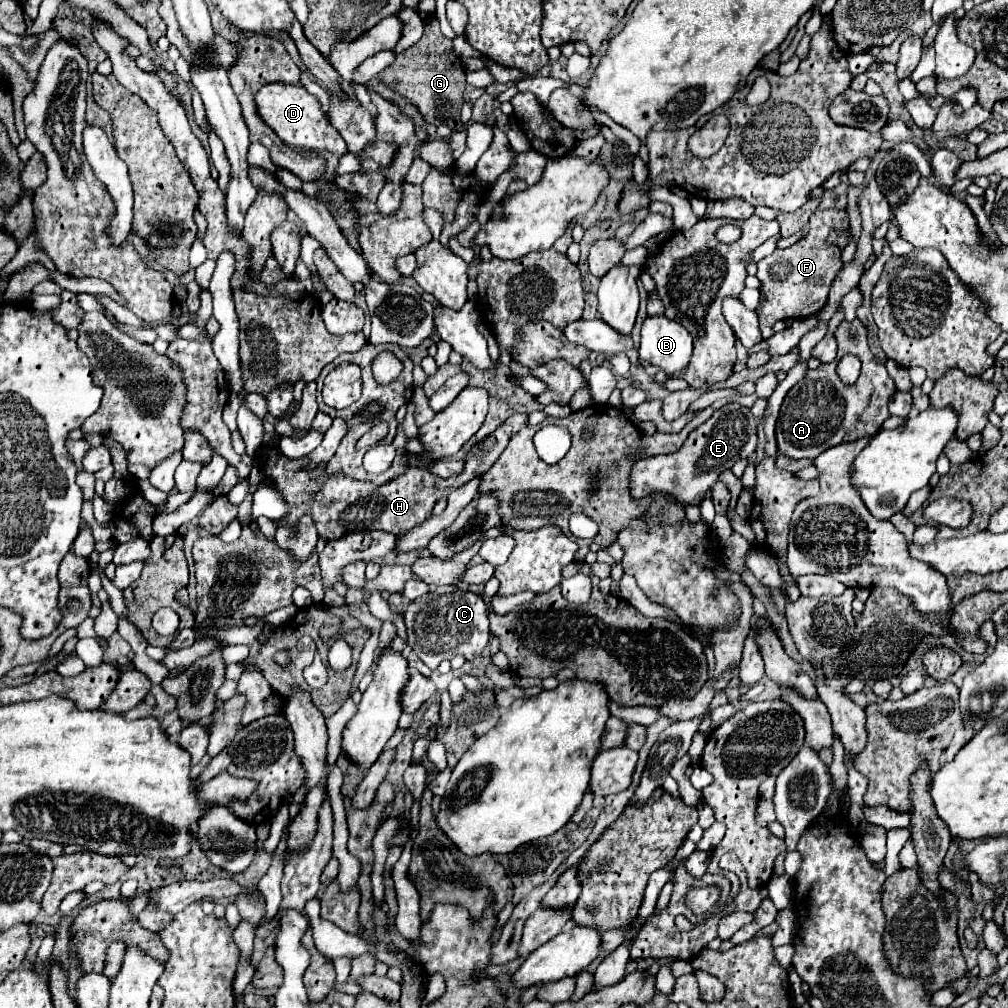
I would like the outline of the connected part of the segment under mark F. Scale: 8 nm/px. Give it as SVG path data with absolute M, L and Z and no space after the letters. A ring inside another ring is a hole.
M817 211L811 215L811 233L805 239L787 249L777 249L773 255L757 263L757 277L761 279L761 287L765 293L765 301L757 307L763 339L769 339L773 335L771 327L775 321L811 317L819 313L819 309L823 309L823 305L827 303L831 281L835 279L835 273L843 267L839 247L829 245L825 239L831 227L847 227L847 223L849 221L845 211Z

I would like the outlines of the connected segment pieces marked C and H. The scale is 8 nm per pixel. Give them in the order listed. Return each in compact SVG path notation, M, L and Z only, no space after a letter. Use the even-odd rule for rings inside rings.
M451 587L441 597L443 599L433 599L433 591L429 591L427 595L411 601L405 611L407 641L415 655L429 669L437 669L441 661L451 659L453 655L465 655L465 659L473 659L483 651L489 639L489 613L479 593Z
M333 421L331 429L324 434L321 445L307 457L299 457L299 459L285 457L277 445L259 447L255 461L259 461L261 471L265 471L265 475L273 481L275 491L279 491L283 501L287 503L287 515L275 521L277 527L287 527L289 531L295 533L299 519L303 515L311 515L319 537L325 541L337 541L337 537L343 537L347 533L367 531L367 529L381 529L399 535L399 533L407 533L407 529L413 529L415 525L419 525L419 521L427 519L437 499L449 495L447 489L435 489L433 473L417 469L413 465L403 473L403 477L395 477L387 481L387 485L371 485L371 481L355 481L345 473L325 477L327 461L331 461L331 457L335 455L345 433L347 433L347 425L343 421ZM311 479L319 481L319 489L315 493L307 489Z

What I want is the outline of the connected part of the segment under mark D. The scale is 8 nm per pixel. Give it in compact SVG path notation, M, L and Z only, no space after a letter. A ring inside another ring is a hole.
M267 83L255 95L257 111L263 121L291 147L305 149L305 151L329 151L335 155L345 155L347 143L339 135L339 131L329 123L325 113L321 111L321 103L315 95L309 95L305 87L293 87L285 83Z

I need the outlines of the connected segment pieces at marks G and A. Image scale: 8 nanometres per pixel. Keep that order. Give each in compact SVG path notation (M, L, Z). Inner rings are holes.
M427 17L423 37L397 55L395 63L383 69L379 75L385 83L389 83L395 91L403 93L411 99L423 117L433 125L447 125L449 129L463 127L459 109L463 103L463 89L465 89L465 69L461 59L453 53L453 43L439 31L437 17Z
M859 319L851 323L843 321L835 331L835 339L839 345L839 353L835 361L827 363L829 371L825 371L825 367L821 367L821 371L819 367L809 369L807 375L797 385L793 385L787 397L783 399L777 421L777 445L779 453L787 457L815 459L819 453L823 453L833 445L849 443L861 437L873 437L873 433L877 433L881 423L889 417L887 403L895 393L895 381L869 351L865 325ZM849 353L861 359L861 375L853 385L843 383L835 371L841 357Z

